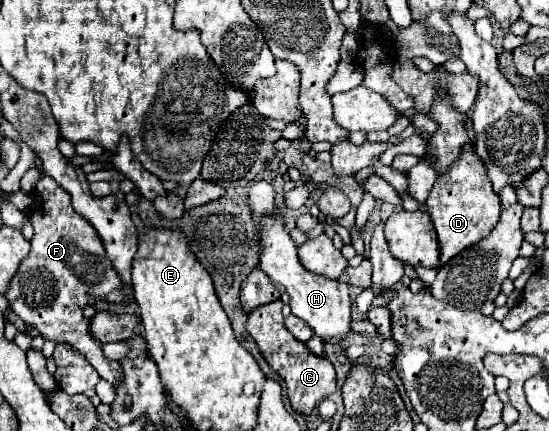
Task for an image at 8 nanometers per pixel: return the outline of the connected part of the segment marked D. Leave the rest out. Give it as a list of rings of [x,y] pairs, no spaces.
[[[466,146],[466,150],[462,150],[462,158],[458,158],[458,162],[450,166],[450,174],[434,182],[426,200],[426,208],[438,232],[442,264],[456,256],[460,250],[488,236],[488,232],[496,226],[500,218],[500,196],[494,194],[490,178],[486,178],[482,158],[478,158],[474,146]]]

